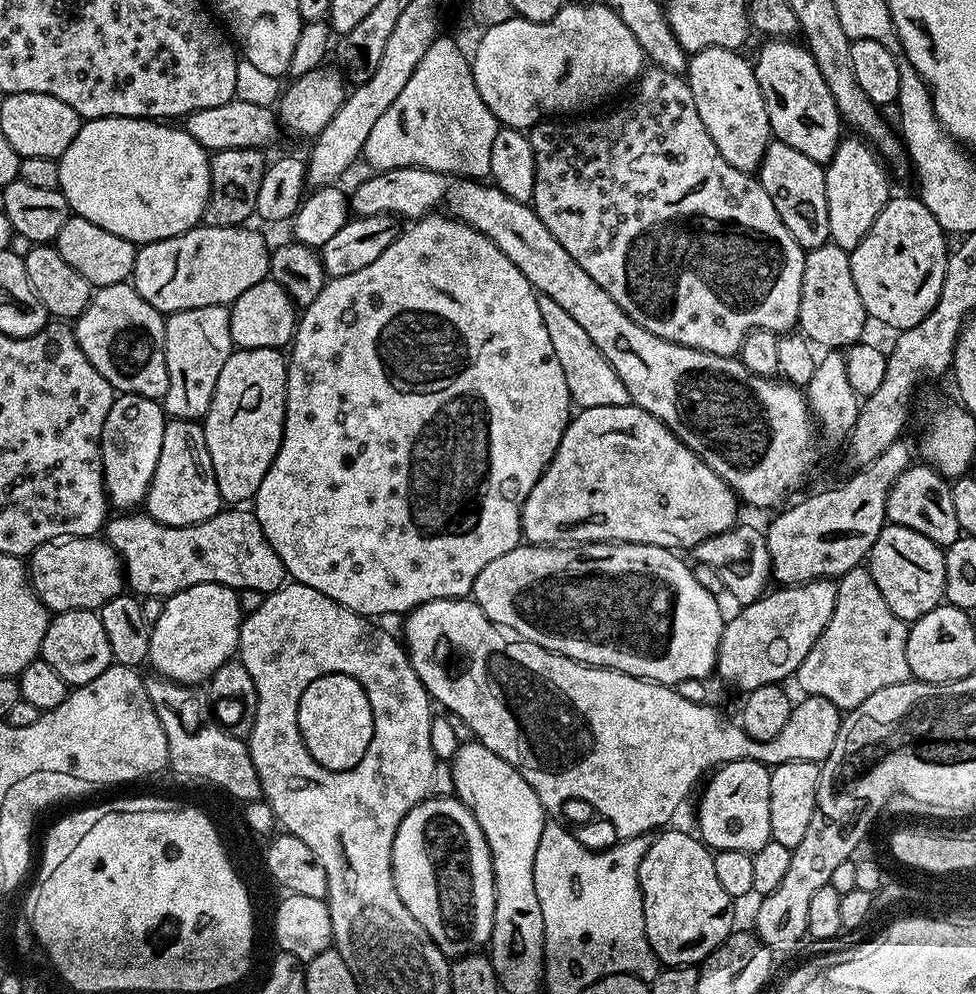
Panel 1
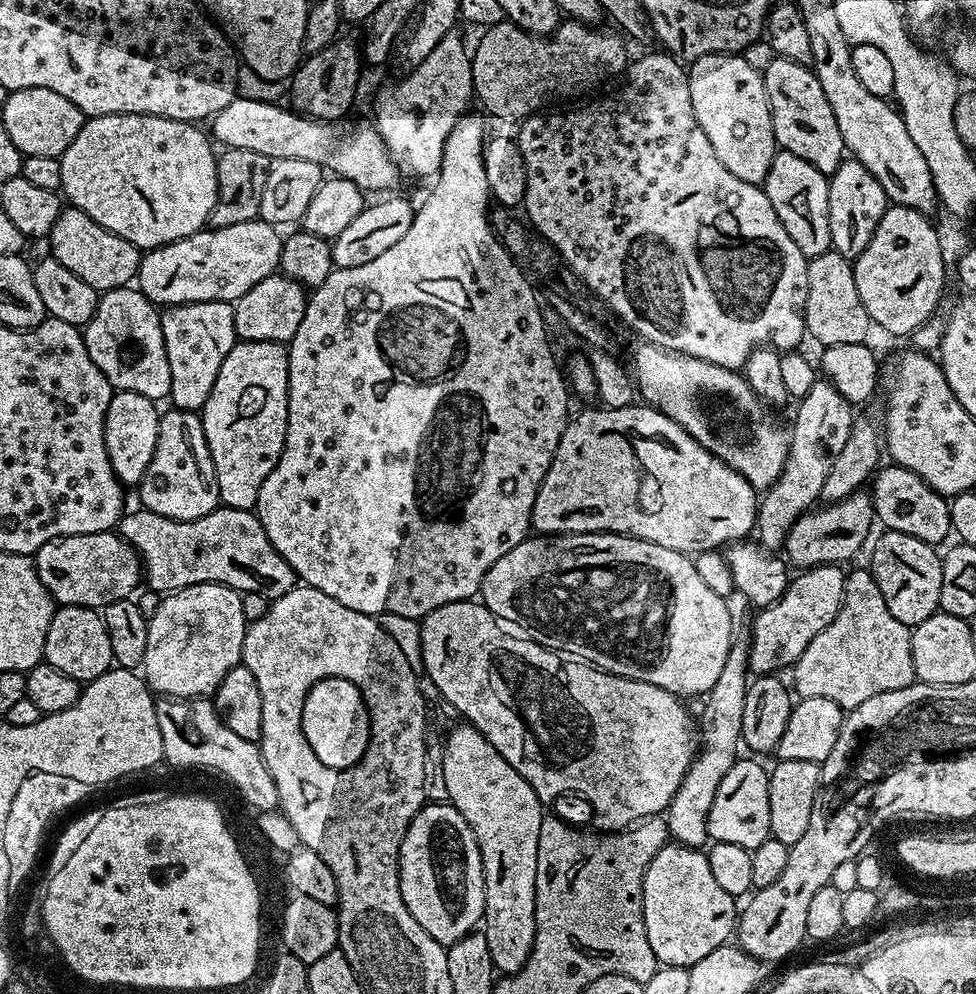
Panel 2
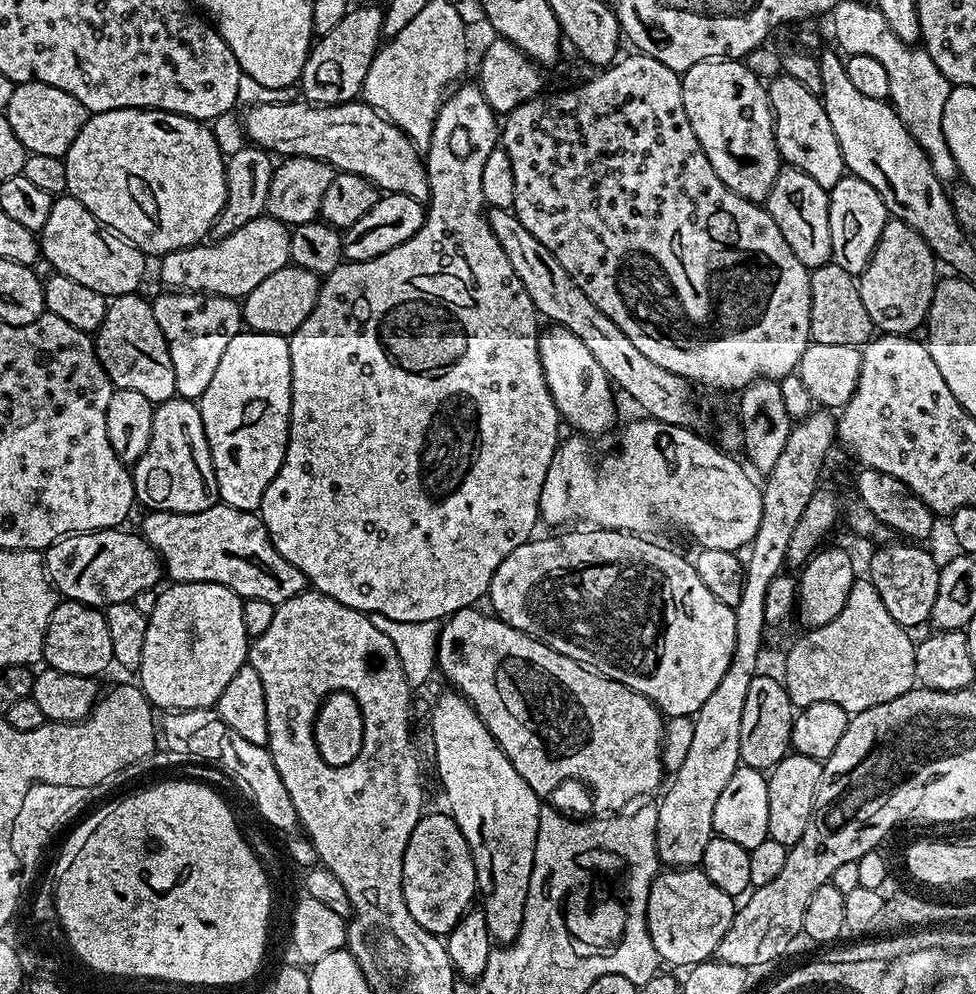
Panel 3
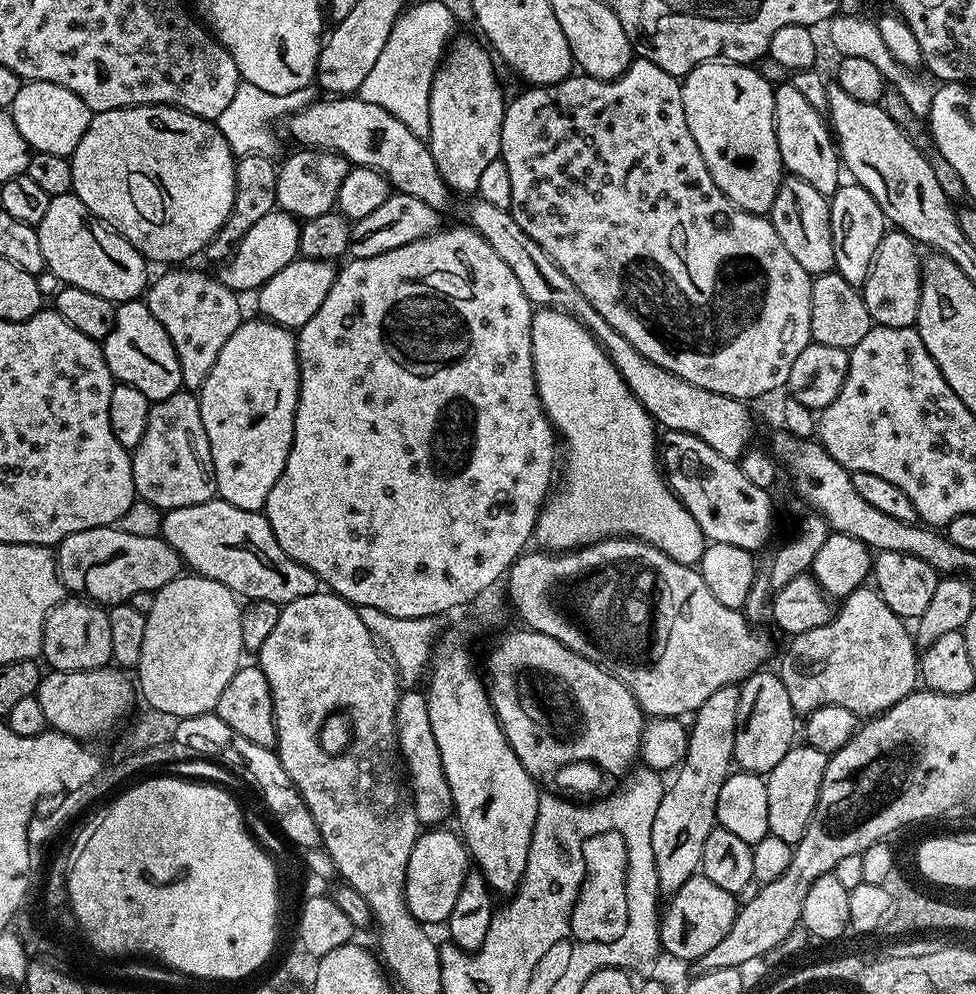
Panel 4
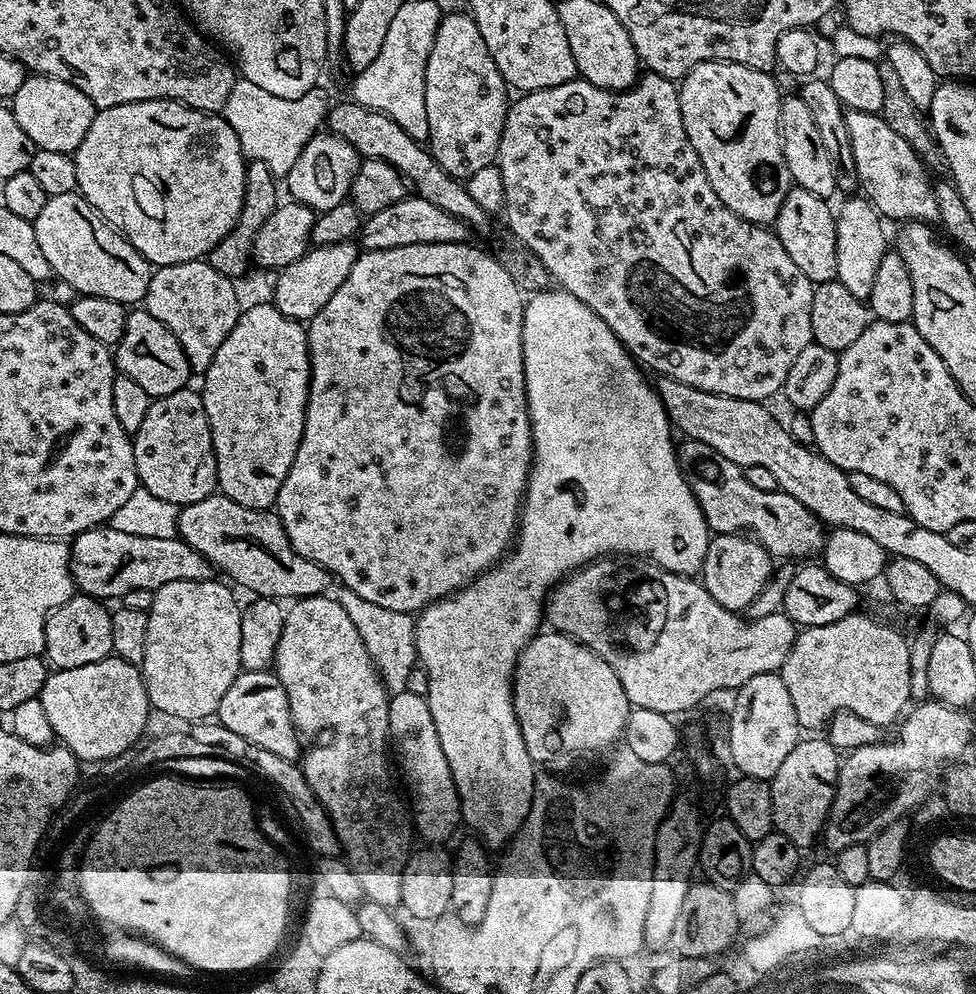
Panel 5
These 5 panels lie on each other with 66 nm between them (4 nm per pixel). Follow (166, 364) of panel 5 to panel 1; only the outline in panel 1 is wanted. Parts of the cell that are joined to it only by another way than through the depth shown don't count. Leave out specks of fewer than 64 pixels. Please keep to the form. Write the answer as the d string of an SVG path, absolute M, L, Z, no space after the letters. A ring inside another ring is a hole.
M125 282L111 284L105 288L96 288L86 310L82 310L82 314L76 317L74 331L82 354L86 354L86 358L93 364L94 370L98 370L98 373L106 378L117 393L129 392L160 402L163 401L168 385L166 354L164 353L165 319L165 313L150 306L150 302L146 302L146 298L142 298L142 294L138 294L131 283Z

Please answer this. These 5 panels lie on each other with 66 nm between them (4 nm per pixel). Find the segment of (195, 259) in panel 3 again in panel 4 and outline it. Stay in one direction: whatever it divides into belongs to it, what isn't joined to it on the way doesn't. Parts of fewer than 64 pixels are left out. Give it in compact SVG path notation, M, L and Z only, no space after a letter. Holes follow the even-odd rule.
M274 210L265 214L255 226L246 230L246 238L238 242L235 252L221 267L225 268L218 272L218 279L235 293L250 288L258 290L270 278L274 278L274 274L278 274L282 266L290 266L290 262L300 256L300 226L301 221L288 212Z

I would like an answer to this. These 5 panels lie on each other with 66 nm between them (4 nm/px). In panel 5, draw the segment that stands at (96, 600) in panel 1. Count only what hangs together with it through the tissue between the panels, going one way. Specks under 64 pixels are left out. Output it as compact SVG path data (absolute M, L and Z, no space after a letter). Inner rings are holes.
M101 526L91 528L85 532L79 532L78 535L71 537L70 551L72 554L72 583L83 595L94 596L97 600L112 602L112 599L122 598L126 594L130 594L130 590L138 590L139 588L151 588L153 590L166 586L170 582L202 582L203 580L211 580L214 576L212 563L202 554L198 554L198 550L194 550L194 546L190 546L184 540L179 538L137 538L135 534L122 534L118 530L114 530L111 526Z

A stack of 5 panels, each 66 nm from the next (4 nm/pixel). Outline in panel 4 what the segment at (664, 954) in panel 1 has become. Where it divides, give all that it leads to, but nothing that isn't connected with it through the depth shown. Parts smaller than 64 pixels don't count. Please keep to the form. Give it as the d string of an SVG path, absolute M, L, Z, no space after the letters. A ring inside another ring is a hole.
M702 874L692 876L677 890L671 893L668 905L663 905L659 917L660 946L665 953L677 956L680 960L695 962L706 950L714 950L722 938L734 926L734 918L738 911L738 900L733 893L722 890L722 886L714 886L710 878Z

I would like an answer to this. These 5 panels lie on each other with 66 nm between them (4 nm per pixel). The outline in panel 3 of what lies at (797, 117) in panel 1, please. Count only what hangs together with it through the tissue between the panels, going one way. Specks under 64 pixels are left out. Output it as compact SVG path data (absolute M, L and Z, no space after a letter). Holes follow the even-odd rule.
M783 74L773 79L767 89L781 161L789 168L802 170L802 174L810 174L810 178L825 190L838 186L846 169L838 138L834 138L834 126L830 126L830 118L826 118L824 101L817 93L802 86L802 82Z

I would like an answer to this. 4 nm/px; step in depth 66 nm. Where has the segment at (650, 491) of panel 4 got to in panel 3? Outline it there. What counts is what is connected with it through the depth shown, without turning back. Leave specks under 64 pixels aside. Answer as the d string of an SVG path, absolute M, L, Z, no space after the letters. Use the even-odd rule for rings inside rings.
M548 326L540 334L540 361L550 394L558 406L561 417L573 424L580 434L604 432L616 420L616 404L612 401L614 385L606 370L590 354L582 338L559 326Z

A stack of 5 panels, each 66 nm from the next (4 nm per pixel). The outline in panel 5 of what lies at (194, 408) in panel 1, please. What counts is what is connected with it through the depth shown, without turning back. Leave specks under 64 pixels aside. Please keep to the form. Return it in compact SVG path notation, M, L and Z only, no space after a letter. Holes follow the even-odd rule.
M204 258L161 264L153 271L142 307L178 338L178 346L182 346L182 354L186 354L193 373L207 372L210 362L214 362L214 354L218 354L218 346L222 346L226 334L234 330L241 314L238 298L234 295L236 287L229 276L218 274Z

